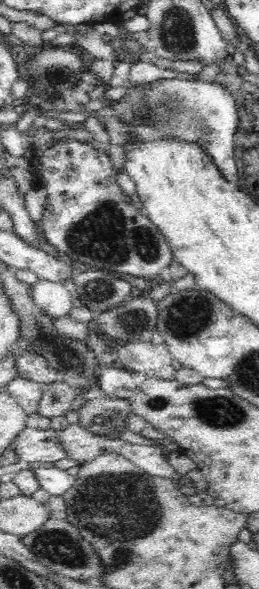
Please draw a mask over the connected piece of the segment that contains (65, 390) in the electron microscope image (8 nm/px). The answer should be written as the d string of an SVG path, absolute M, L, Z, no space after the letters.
M64 380L55 381L43 386L43 392L36 412L45 418L65 416L72 406L76 391Z

